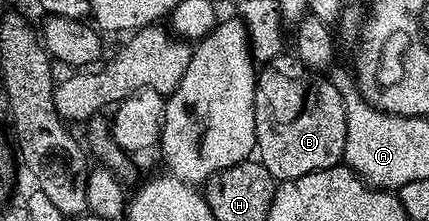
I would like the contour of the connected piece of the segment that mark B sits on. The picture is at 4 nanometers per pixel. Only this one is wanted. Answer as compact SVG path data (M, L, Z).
M281 54L257 69L254 81L256 159L277 182L336 168L343 163L346 103L325 75L301 64L293 54Z

